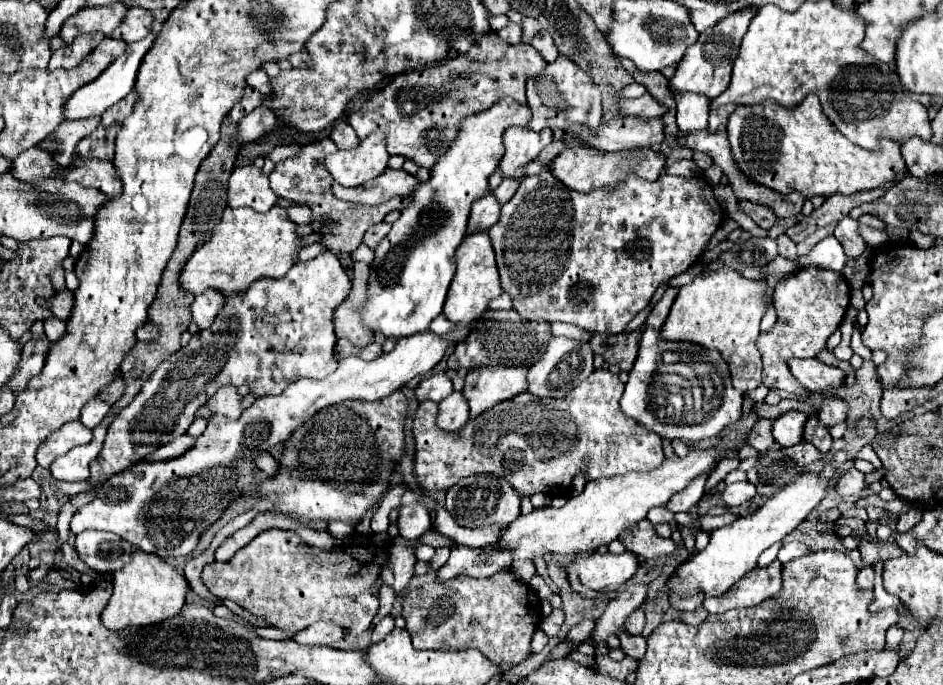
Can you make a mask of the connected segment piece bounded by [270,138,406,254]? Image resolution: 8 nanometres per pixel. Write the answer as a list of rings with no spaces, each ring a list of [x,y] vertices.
[[[324,138],[314,144],[306,144],[294,158],[288,158],[288,160],[276,164],[274,172],[270,174],[270,188],[274,190],[276,196],[292,200],[298,206],[308,206],[312,210],[310,226],[316,234],[322,236],[320,244],[324,246],[324,250],[328,250],[332,254],[356,250],[368,228],[382,222],[388,212],[402,210],[406,206],[404,198],[394,198],[394,200],[390,200],[386,204],[378,204],[378,206],[358,206],[358,204],[350,204],[350,202],[342,202],[342,200],[334,198],[332,178],[330,178],[330,174],[326,174],[326,168],[324,168],[324,156],[332,154],[336,150],[338,148],[330,138]]]

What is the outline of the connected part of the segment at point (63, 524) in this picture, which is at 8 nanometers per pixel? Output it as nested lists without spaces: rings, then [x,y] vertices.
[[[68,500],[62,508],[61,512],[59,511],[58,514],[58,521],[56,530],[59,534],[59,539],[56,541],[56,544],[54,546],[54,553],[58,552],[60,550],[61,544],[63,542],[67,542],[70,532],[70,522],[72,520],[72,517],[76,513],[77,508],[75,506],[72,506],[71,501]]]

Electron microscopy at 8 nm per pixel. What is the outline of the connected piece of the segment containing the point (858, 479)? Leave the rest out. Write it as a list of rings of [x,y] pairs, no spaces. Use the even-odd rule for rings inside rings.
[[[855,467],[846,470],[846,472],[840,476],[838,484],[836,484],[838,494],[847,498],[860,493],[860,491],[865,487],[864,478],[865,475]]]

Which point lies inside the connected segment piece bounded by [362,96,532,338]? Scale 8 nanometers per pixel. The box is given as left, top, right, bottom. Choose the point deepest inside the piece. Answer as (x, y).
(414, 265)

